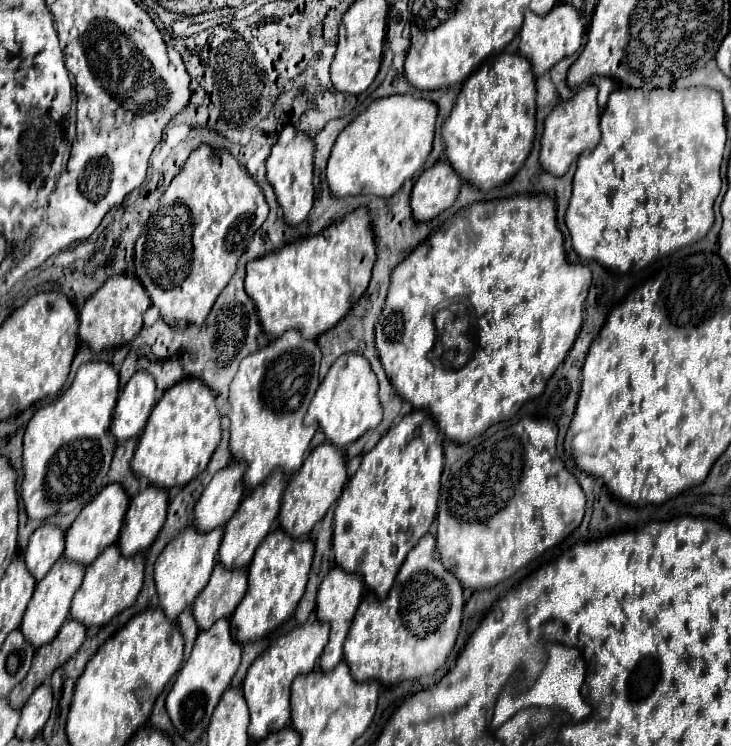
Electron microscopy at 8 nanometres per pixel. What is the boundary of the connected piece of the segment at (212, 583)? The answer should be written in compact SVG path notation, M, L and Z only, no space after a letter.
M220 563L214 567L212 577L204 591L196 597L192 605L192 615L200 629L208 629L214 621L230 617L236 605L246 593L246 571L224 569Z

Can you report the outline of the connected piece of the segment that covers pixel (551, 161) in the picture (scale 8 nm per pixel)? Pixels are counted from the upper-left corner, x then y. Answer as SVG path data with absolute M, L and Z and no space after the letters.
M588 85L580 89L572 99L558 103L552 113L544 121L544 133L540 139L540 165L544 171L548 171L554 177L564 175L570 165L578 159L578 155L586 149L592 149L600 141L600 111L596 105L598 89L594 85Z

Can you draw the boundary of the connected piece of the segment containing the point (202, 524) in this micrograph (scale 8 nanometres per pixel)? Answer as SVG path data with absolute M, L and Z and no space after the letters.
M230 463L226 469L214 475L204 489L202 497L194 505L194 527L198 531L210 531L224 527L238 509L244 493L244 463Z

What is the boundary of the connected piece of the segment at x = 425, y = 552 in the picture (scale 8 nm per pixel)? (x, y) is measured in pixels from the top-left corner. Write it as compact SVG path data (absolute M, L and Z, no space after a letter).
M426 533L418 541L418 545L408 553L406 561L402 563L396 581L390 589L390 595L384 601L376 601L372 593L364 595L364 601L360 603L360 609L356 611L356 617L352 621L352 629L348 631L348 637L344 641L344 659L356 681L374 679L380 681L382 685L394 685L406 679L434 675L444 665L460 629L464 591L456 577L452 577L452 573L448 573L448 569L444 569L444 565L436 561L434 545L436 541L432 533Z

